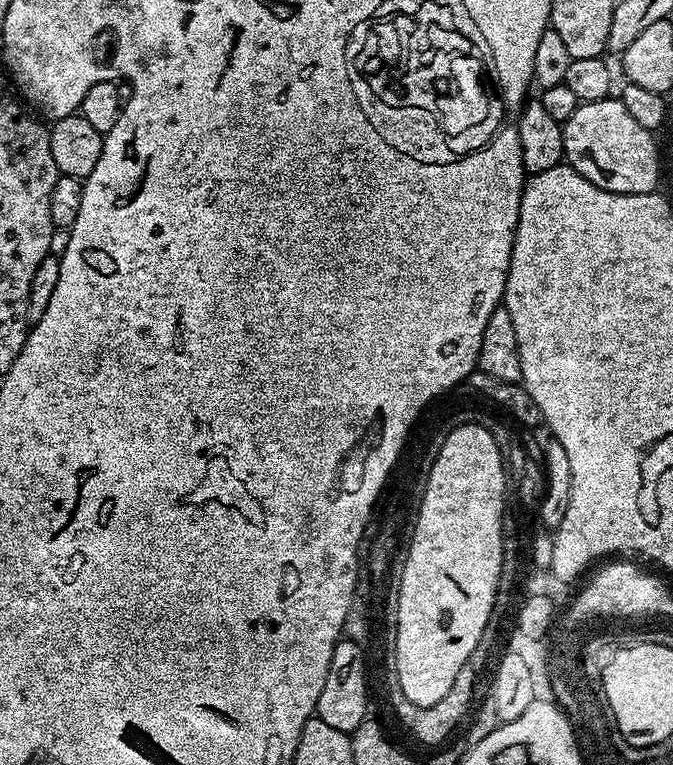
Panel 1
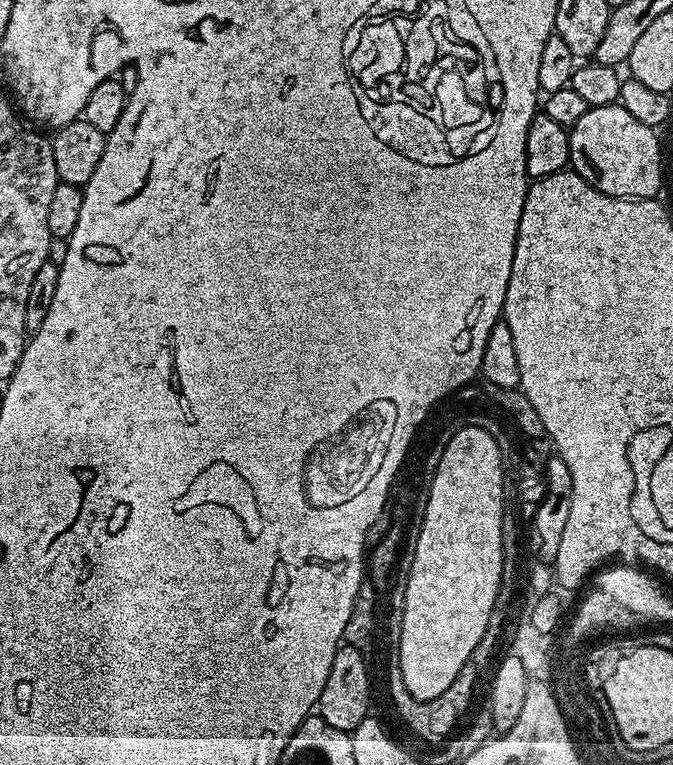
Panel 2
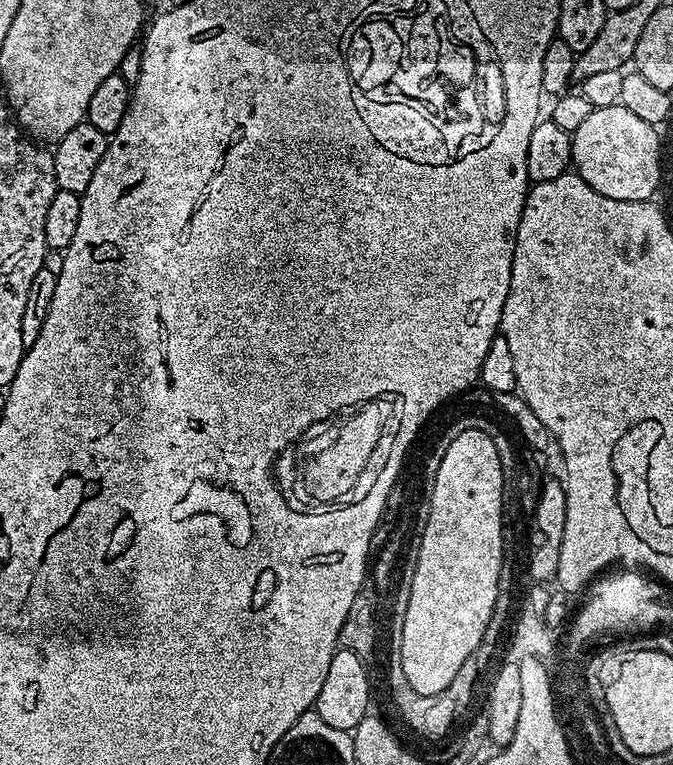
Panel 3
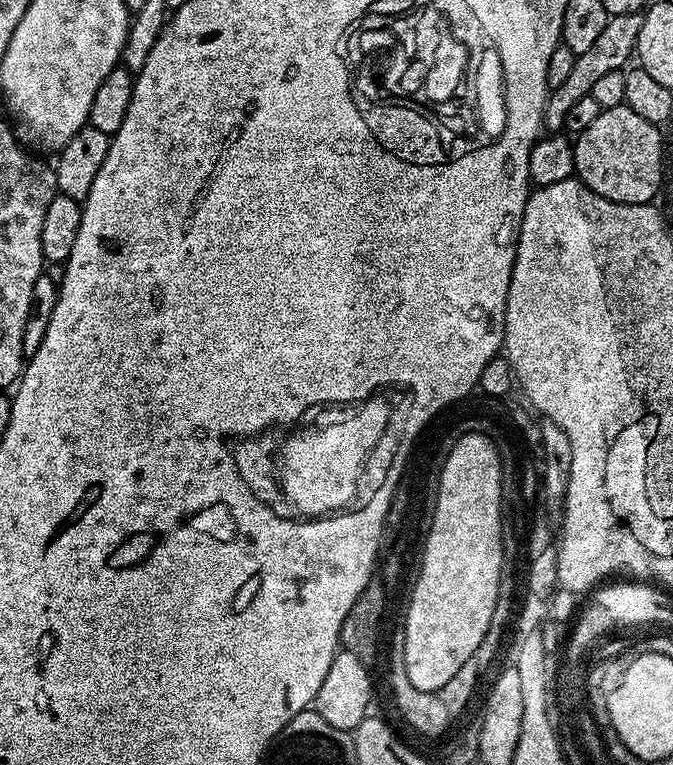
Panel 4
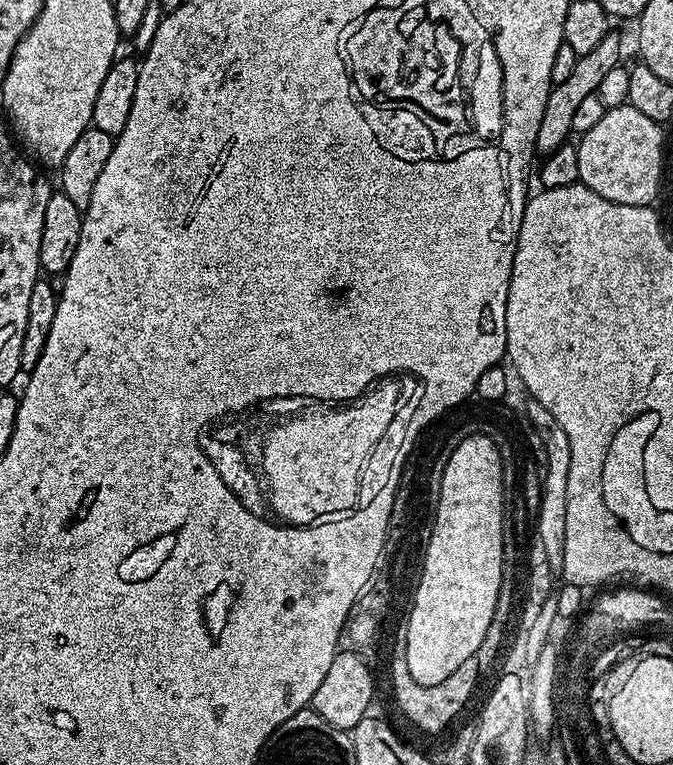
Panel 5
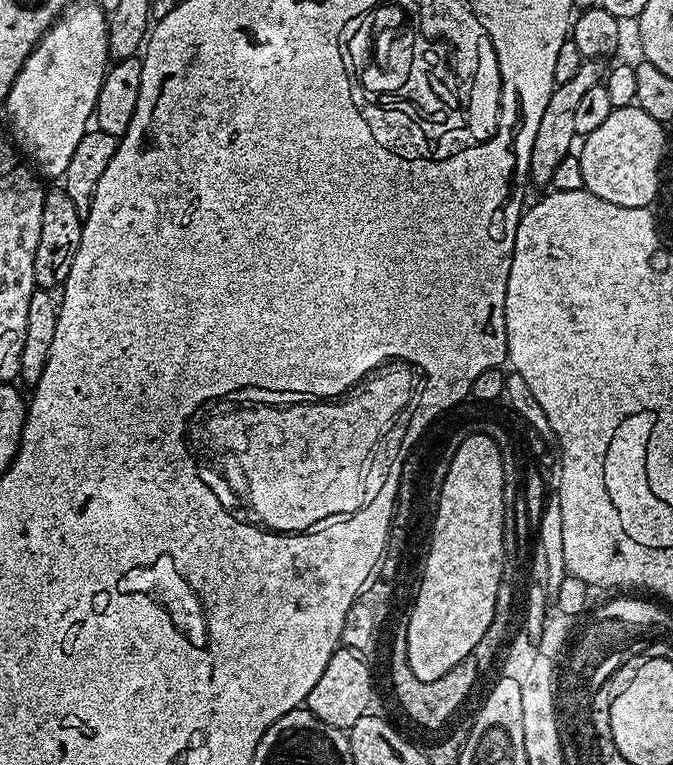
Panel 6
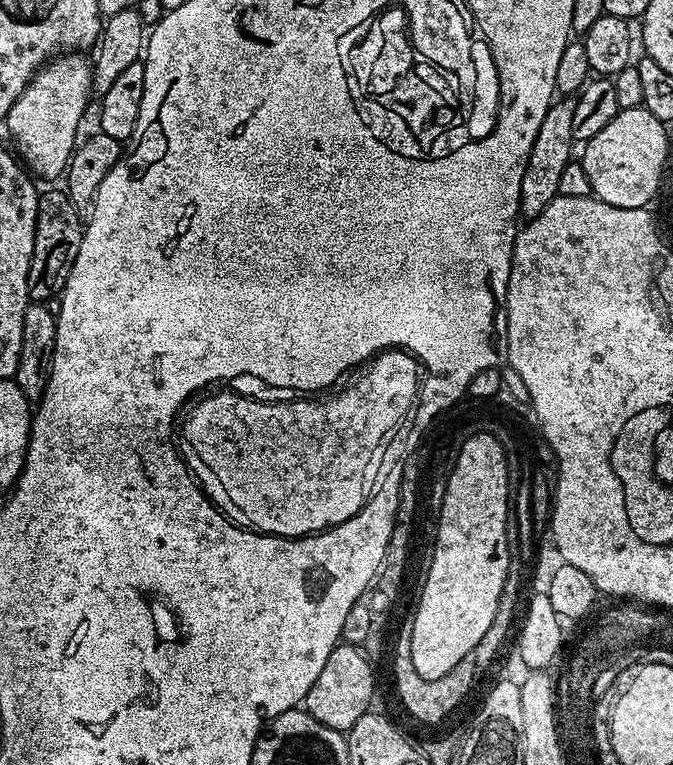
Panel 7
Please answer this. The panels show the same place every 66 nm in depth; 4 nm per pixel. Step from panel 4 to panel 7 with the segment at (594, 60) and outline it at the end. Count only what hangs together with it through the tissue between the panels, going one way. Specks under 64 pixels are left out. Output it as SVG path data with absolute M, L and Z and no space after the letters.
M557 99L546 110L546 118L542 118L542 126L538 126L538 138L534 138L534 146L528 155L526 170L522 174L522 186L520 187L520 216L531 218L542 214L553 198L560 195L558 181L562 179L562 170L573 159L572 144L572 119L574 118L575 99Z

